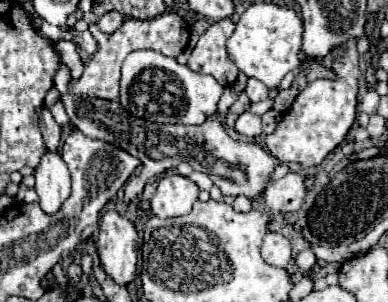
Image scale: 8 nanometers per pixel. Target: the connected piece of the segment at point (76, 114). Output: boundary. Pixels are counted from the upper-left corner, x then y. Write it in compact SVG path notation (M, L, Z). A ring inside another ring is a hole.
M60 64L54 86L60 92L60 100L66 108L66 114L72 126L84 132L84 136L92 140L104 140L108 144L116 144L118 148L136 156L142 164L140 178L144 182L148 182L150 178L158 178L162 172L176 168L180 162L190 162L194 170L208 174L212 182L222 190L224 196L232 196L232 198L246 196L248 200L256 200L272 184L270 174L278 166L276 156L272 156L268 150L264 150L258 144L236 142L222 130L222 122L226 120L228 108L238 98L238 92L232 88L224 90L218 102L218 112L214 116L210 116L200 126L186 126L186 132L184 132L184 126L180 124L164 126L156 122L140 120L124 112L118 100L102 100L102 98L92 98L92 96L70 96L66 88L66 64ZM154 160L160 160L160 162L154 162Z

